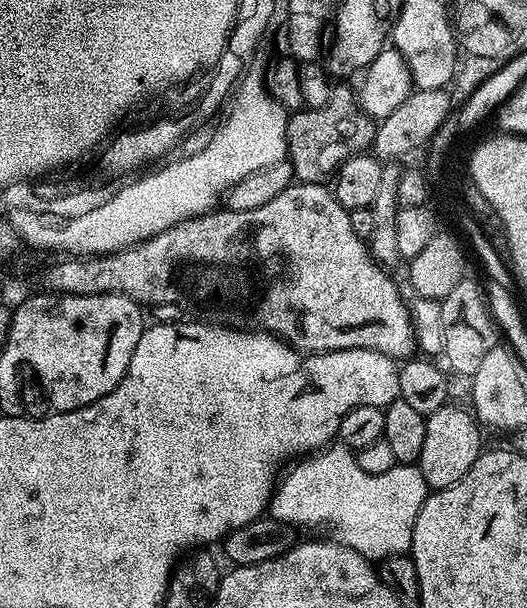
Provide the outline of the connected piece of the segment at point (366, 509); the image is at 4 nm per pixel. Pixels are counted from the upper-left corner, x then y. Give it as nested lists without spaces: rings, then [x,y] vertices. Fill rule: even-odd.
[[[332,443],[296,460],[292,465],[295,466],[287,474],[284,472],[278,478],[275,492],[271,494],[269,513],[274,520],[292,527],[300,525],[303,529],[328,529],[331,532],[328,534],[339,544],[357,551],[372,563],[402,553],[410,554],[413,527],[429,492],[427,480],[424,479],[418,464],[397,463],[382,475],[369,475],[369,471],[361,471],[361,467],[357,467],[357,459],[352,450],[342,443]]]

